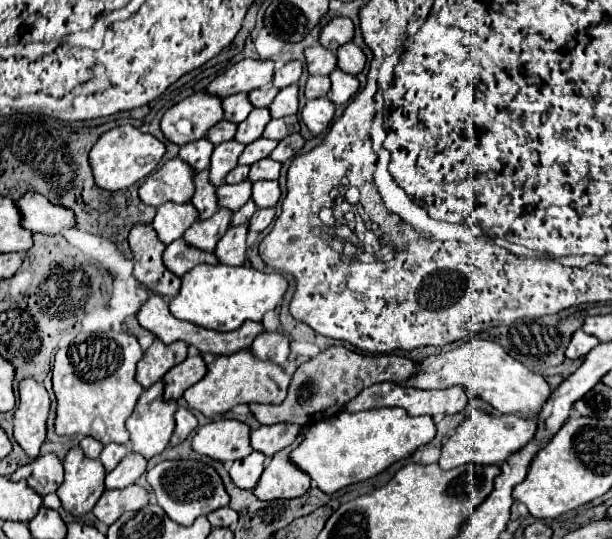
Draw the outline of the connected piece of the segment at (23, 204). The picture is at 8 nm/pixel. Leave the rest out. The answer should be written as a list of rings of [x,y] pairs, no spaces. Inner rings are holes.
[[[26,192],[20,200],[16,200],[16,206],[22,214],[22,228],[30,232],[58,234],[60,230],[74,226],[74,216],[68,208],[50,204],[38,192]]]

